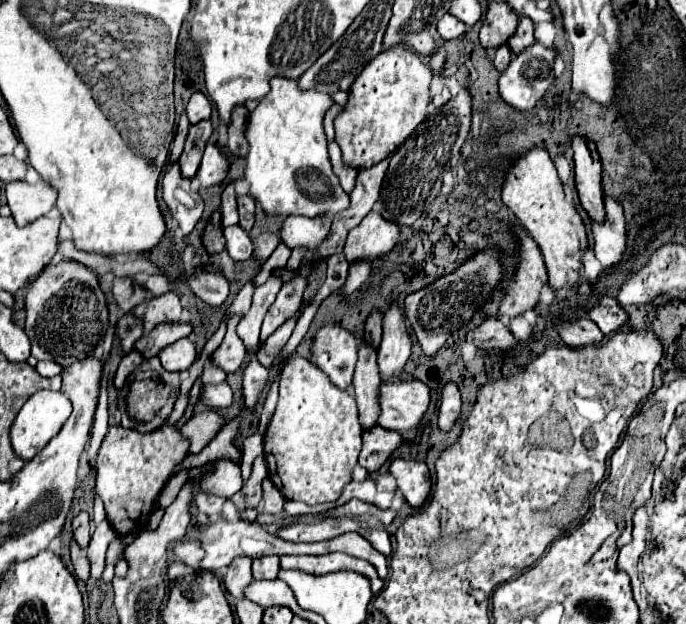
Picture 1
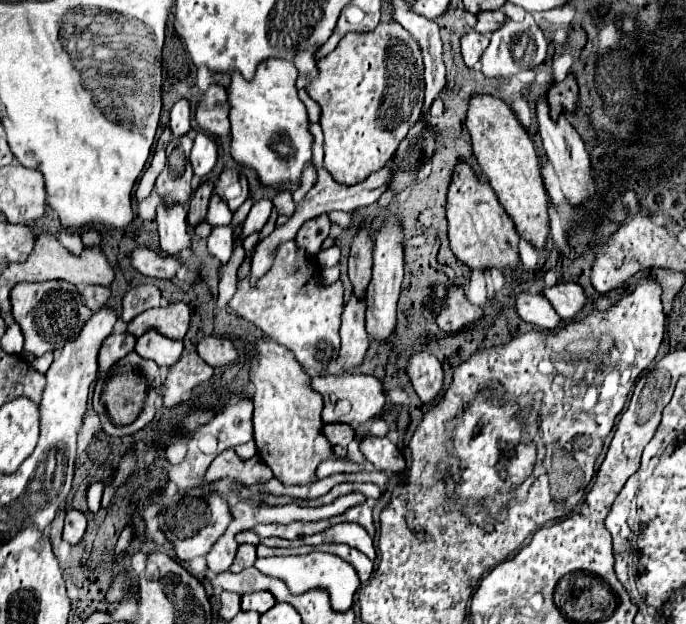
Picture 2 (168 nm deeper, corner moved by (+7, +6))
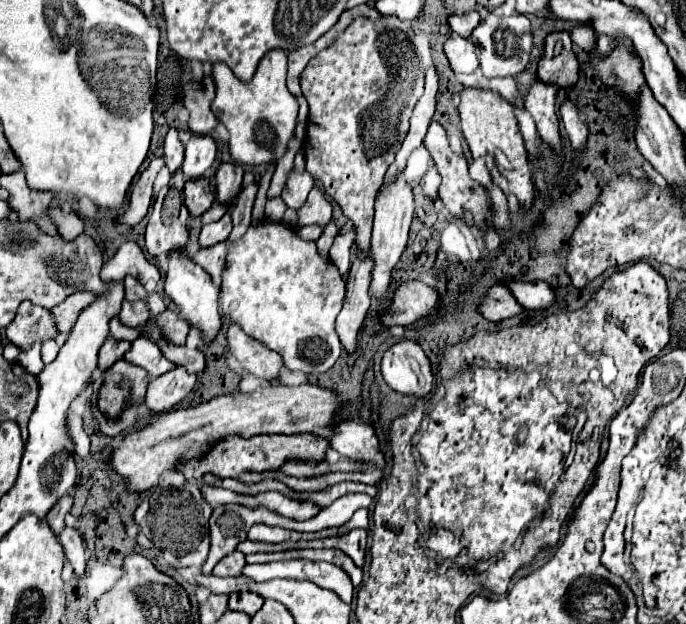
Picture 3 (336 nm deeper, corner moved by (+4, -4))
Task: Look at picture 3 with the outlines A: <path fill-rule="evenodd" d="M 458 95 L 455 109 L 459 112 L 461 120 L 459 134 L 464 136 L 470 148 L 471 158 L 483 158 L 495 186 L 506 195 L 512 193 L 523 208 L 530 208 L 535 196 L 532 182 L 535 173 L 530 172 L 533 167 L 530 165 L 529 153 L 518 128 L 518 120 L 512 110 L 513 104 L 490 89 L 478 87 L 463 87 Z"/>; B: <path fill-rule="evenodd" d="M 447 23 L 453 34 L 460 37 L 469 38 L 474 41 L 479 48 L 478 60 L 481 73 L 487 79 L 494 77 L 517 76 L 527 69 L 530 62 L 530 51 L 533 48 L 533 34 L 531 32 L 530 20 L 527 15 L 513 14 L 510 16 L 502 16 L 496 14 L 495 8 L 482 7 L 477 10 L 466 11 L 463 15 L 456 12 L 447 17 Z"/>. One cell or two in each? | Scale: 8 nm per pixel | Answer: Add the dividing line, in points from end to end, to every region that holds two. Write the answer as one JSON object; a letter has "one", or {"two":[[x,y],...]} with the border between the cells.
{"A":"one","B":{"two":[[477,10],[480,21],[468,35],[469,37]]}}

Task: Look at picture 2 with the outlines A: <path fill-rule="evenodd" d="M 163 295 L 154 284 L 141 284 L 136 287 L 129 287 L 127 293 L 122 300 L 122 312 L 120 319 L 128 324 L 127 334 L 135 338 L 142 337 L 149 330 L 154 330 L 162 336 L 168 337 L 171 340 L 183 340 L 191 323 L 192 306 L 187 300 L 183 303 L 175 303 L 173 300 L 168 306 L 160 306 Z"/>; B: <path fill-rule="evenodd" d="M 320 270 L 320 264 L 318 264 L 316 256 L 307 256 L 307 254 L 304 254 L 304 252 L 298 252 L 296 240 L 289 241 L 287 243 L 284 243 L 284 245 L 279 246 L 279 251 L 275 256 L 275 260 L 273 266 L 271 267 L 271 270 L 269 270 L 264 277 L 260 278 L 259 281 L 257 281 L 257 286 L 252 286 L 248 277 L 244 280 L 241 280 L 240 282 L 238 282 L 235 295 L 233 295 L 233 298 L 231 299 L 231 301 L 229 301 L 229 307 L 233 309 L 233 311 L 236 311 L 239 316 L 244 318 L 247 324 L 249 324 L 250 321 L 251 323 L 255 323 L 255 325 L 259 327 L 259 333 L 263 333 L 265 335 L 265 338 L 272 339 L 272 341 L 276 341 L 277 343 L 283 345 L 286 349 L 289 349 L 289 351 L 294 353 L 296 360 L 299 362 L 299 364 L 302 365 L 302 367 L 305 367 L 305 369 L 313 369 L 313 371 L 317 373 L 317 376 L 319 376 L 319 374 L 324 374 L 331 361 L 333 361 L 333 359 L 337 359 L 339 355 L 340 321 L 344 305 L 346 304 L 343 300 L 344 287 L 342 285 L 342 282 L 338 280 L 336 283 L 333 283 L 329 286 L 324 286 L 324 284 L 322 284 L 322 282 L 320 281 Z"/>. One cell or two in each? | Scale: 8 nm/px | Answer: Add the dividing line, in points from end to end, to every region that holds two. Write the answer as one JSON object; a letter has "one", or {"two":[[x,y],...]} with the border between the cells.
{"A":{"two":[[159,306],[143,310],[128,324]]},"B":"one"}

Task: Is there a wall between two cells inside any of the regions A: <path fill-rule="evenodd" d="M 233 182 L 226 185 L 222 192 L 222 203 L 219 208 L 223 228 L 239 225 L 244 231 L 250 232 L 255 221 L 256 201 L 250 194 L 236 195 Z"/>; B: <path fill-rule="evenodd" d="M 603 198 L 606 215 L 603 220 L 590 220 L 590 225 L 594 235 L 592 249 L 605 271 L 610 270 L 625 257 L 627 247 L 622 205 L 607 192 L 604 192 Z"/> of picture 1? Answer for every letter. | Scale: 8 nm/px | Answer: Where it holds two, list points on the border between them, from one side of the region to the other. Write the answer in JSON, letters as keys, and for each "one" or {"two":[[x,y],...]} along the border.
{"A":{"two":[[237,196],[237,210],[238,223]]},"B":"one"}

